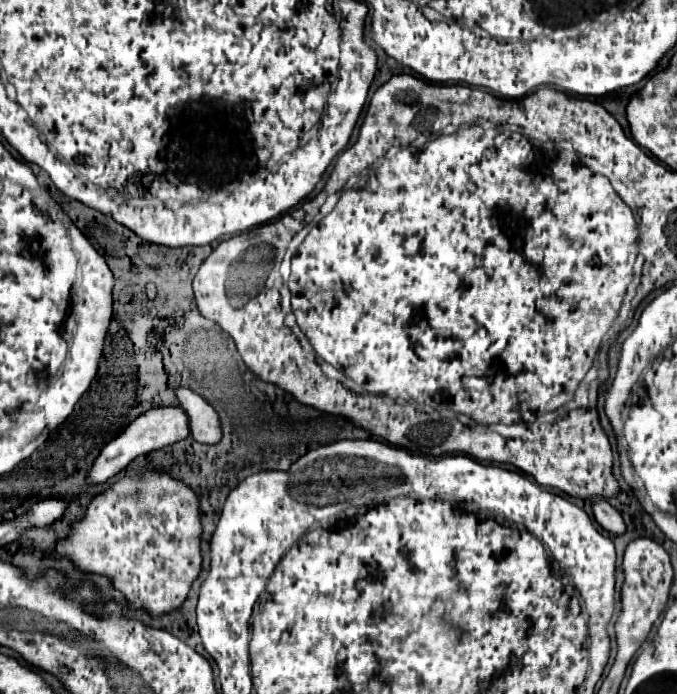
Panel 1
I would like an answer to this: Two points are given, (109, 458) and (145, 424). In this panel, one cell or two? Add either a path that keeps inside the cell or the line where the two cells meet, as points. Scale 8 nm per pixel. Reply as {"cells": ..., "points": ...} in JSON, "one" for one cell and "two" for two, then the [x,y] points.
{"cells":"one","points":[[123,443]]}

